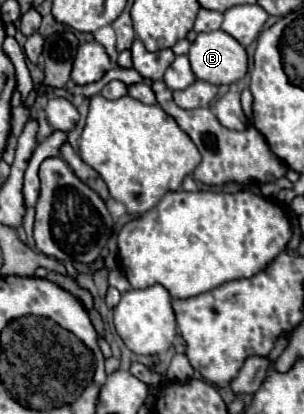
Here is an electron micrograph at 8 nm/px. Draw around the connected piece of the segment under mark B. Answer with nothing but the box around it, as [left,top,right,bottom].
[189,30,247,86]

